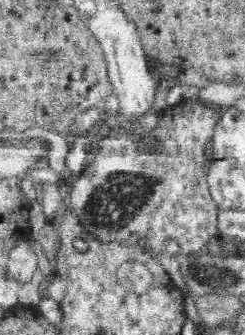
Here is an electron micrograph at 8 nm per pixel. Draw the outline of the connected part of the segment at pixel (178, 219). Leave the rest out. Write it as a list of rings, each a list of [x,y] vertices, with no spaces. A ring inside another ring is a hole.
[[[184,101],[179,106],[169,109],[169,115],[173,119],[171,131],[167,127],[168,108],[161,114],[161,120],[154,133],[160,141],[164,142],[161,150],[144,151],[139,144],[133,144],[127,134],[121,132],[113,138],[105,138],[100,141],[100,147],[95,159],[89,163],[89,167],[80,173],[73,185],[69,188],[69,203],[73,213],[81,220],[90,235],[98,237],[102,243],[124,242],[126,245],[152,249],[154,252],[169,239],[175,240],[181,253],[197,252],[205,248],[210,239],[220,236],[217,227],[219,207],[211,197],[207,181],[207,164],[210,160],[210,143],[214,135],[214,127],[219,121],[222,110],[210,105],[204,105],[201,101]]]

